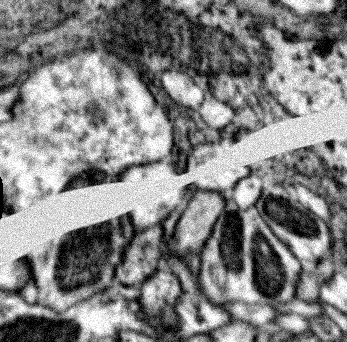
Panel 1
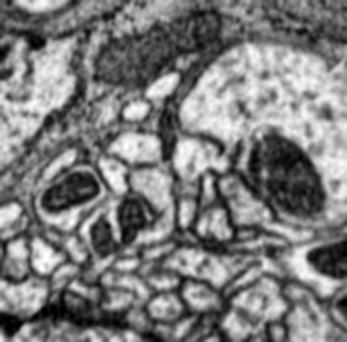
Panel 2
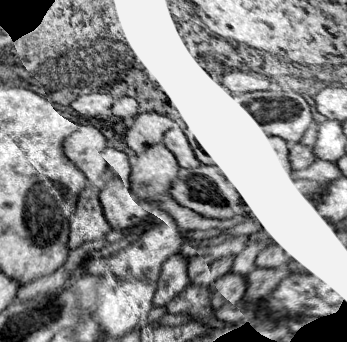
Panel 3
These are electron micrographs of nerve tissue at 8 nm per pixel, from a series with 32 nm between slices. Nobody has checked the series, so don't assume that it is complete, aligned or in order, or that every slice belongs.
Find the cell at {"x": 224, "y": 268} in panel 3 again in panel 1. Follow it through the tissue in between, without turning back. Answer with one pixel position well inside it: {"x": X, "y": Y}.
{"x": 235, "y": 337}

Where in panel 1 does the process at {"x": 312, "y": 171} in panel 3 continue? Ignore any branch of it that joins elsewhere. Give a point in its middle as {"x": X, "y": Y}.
{"x": 343, "y": 323}

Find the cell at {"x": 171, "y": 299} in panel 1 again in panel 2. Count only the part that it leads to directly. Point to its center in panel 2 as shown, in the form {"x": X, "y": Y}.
{"x": 213, "y": 224}

